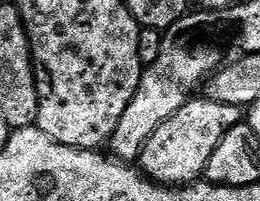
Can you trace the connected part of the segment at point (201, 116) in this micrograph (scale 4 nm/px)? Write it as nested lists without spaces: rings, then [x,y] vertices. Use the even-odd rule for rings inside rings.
[[[205,95],[198,96],[187,99],[176,115],[164,119],[164,123],[152,131],[136,158],[142,172],[156,183],[191,185],[199,180],[206,172],[208,159],[212,159],[212,151],[216,151],[216,143],[220,143],[220,139],[224,139],[232,127],[243,124],[243,106],[213,101]]]

